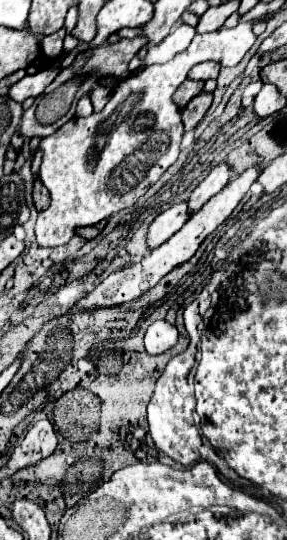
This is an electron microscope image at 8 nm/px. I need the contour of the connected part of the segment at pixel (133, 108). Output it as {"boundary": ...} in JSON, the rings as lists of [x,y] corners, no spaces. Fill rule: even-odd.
{"boundary":[[[249,23],[235,29],[219,29],[195,35],[189,49],[159,67],[145,67],[141,73],[123,79],[109,103],[89,117],[69,119],[55,135],[41,139],[41,183],[51,195],[51,205],[39,213],[35,235],[41,247],[59,247],[71,241],[77,227],[99,221],[131,207],[147,189],[177,161],[183,137],[181,109],[173,103],[173,93],[187,79],[193,65],[217,61],[221,67],[235,67],[255,43]]]}

